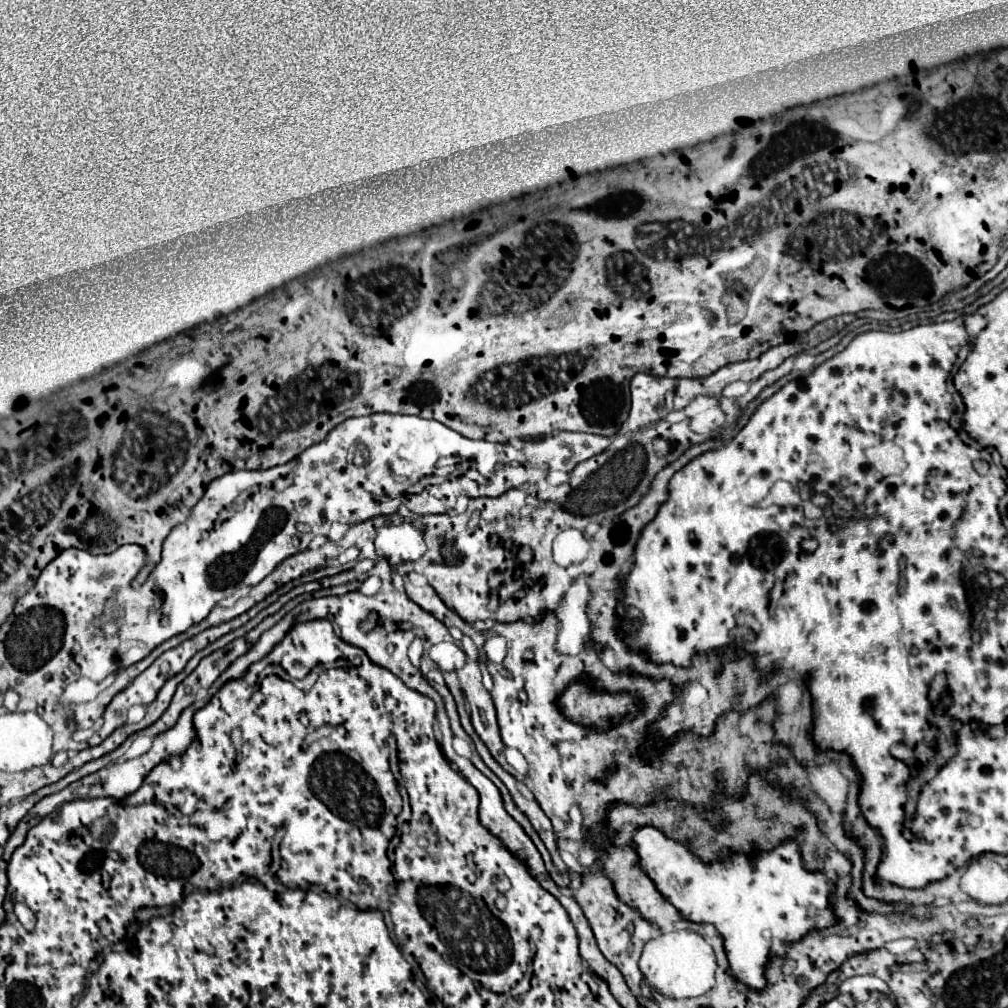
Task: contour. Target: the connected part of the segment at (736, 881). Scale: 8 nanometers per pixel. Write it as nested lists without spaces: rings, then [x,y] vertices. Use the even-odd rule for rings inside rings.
[[[653,825],[635,827],[631,833],[631,839],[635,843],[635,853],[639,857],[641,871],[647,873],[647,877],[653,881],[655,889],[661,891],[665,901],[669,901],[683,919],[693,923],[711,923],[717,933],[723,937],[725,953],[729,957],[729,975],[743,983],[745,987],[753,991],[763,991],[767,987],[765,969],[773,959],[771,945],[773,941],[781,941],[781,945],[791,945],[801,941],[811,931],[827,929],[835,923],[839,923],[835,915],[835,905],[831,903],[833,895],[833,879],[829,879],[823,871],[809,871],[803,865],[803,855],[799,849],[799,841],[787,839],[781,845],[777,845],[773,851],[761,851],[761,855],[751,853],[731,853],[727,859],[721,861],[703,861],[697,857],[687,841],[675,841],[665,837],[665,833]],[[675,877],[681,891],[675,891],[675,887],[669,885],[669,879]],[[809,907],[815,907],[815,913],[809,915]]]

